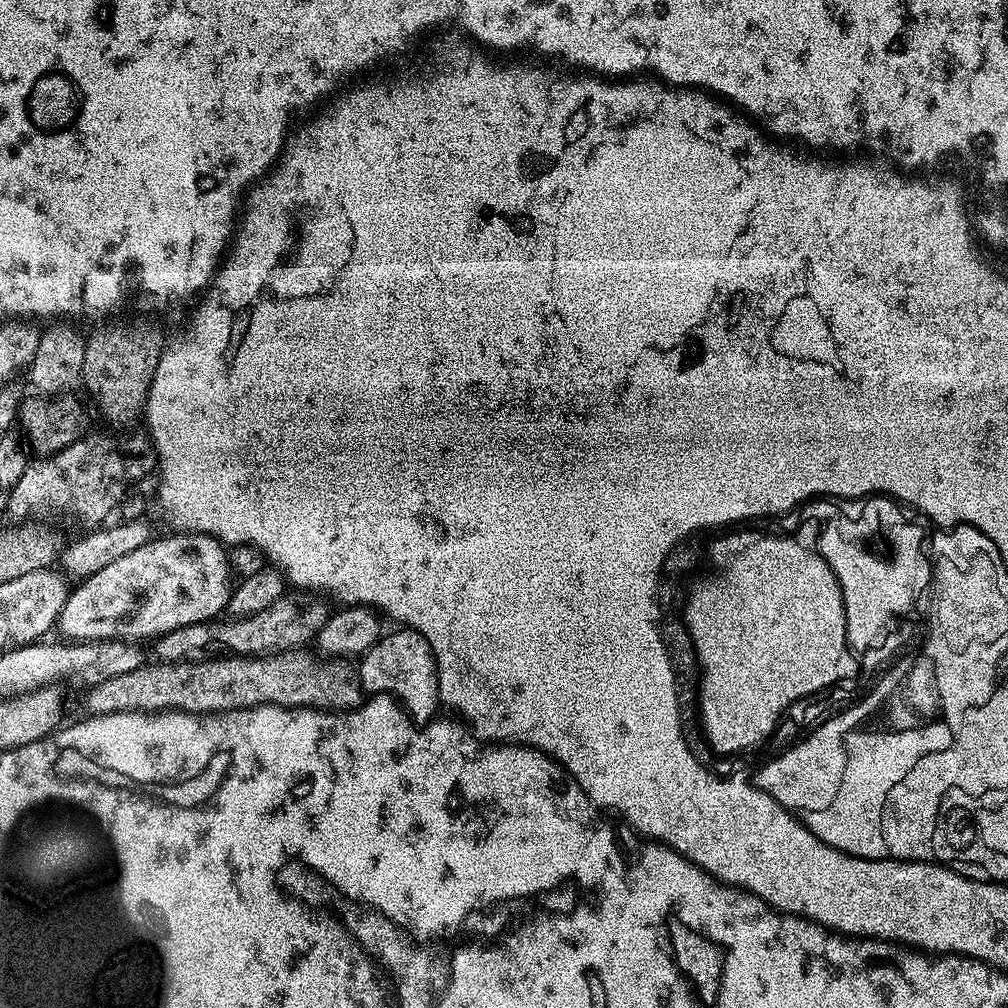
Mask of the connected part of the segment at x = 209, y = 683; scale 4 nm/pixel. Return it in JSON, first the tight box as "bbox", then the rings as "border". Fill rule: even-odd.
{"bbox":[83,650,366,716],"border":[[[297,650],[295,652],[280,652],[276,656],[238,656],[235,654],[224,654],[219,658],[209,658],[207,660],[179,660],[176,664],[165,664],[163,662],[144,662],[140,667],[130,670],[130,674],[117,674],[115,678],[110,678],[106,682],[98,682],[98,686],[87,689],[83,693],[85,713],[88,716],[105,716],[106,714],[118,714],[119,712],[199,712],[201,714],[211,714],[213,712],[229,712],[239,708],[253,708],[259,704],[277,704],[283,708],[318,708],[325,712],[349,712],[360,707],[366,699],[366,693],[360,687],[360,678],[355,667],[350,666],[340,658],[317,658],[311,651]]]}

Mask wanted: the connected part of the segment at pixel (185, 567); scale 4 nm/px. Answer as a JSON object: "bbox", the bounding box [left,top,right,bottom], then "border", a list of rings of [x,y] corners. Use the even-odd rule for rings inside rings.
{"bbox":[58,532,230,642],"border":[[[176,532],[161,540],[149,539],[148,543],[130,550],[123,558],[102,566],[98,574],[90,574],[79,581],[77,588],[68,593],[68,601],[62,606],[58,621],[58,631],[68,642],[85,640],[126,640],[129,642],[151,641],[164,636],[170,630],[182,626],[212,622],[225,611],[230,593],[230,569],[225,545],[213,536],[201,532]]]}

